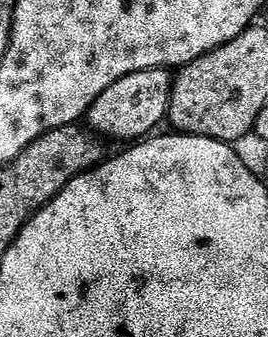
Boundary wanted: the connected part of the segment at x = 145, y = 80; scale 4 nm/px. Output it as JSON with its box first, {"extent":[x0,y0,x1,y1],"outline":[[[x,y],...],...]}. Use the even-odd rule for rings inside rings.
{"extent":[86,69,173,143],"outline":[[[146,69],[133,75],[125,75],[109,87],[109,91],[101,91],[88,111],[86,124],[98,136],[104,139],[112,137],[115,141],[135,143],[148,135],[154,134],[159,124],[167,121],[167,108],[171,102],[171,83],[173,77],[167,69]]]}

